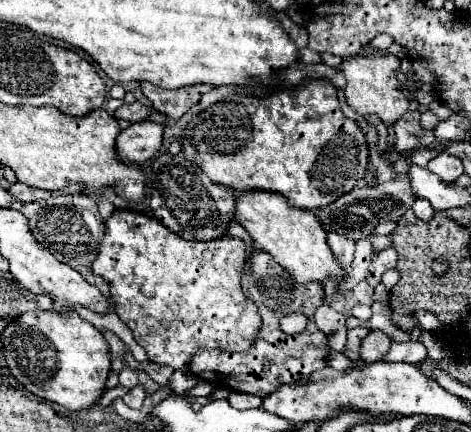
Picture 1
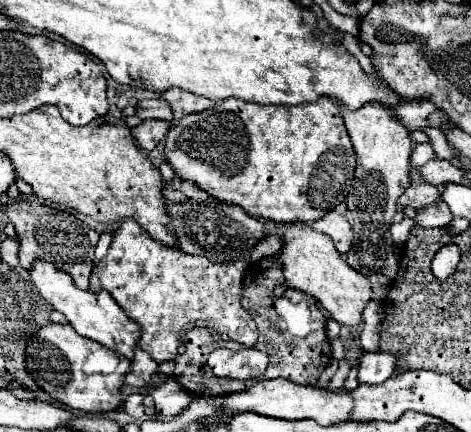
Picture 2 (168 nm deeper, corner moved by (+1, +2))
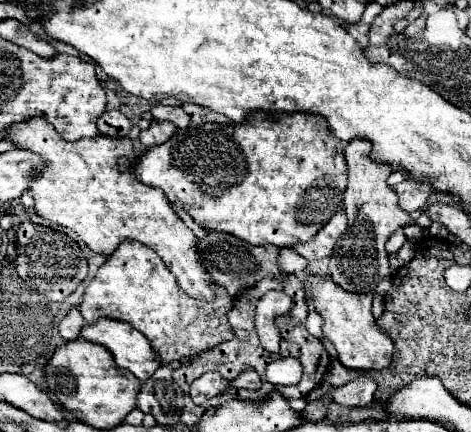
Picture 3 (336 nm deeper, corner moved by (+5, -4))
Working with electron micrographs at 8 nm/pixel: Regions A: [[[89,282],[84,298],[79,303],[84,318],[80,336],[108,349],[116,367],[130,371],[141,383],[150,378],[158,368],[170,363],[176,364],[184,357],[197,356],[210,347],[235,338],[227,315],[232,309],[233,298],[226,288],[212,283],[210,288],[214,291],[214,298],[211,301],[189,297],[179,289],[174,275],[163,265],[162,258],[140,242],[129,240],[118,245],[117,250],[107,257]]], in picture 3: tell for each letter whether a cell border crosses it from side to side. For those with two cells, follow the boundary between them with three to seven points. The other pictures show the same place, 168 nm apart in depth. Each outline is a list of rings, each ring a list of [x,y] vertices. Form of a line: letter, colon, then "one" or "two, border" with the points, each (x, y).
A: two, border (84, 323), (103, 316), (128, 322), (147, 340), (161, 366)

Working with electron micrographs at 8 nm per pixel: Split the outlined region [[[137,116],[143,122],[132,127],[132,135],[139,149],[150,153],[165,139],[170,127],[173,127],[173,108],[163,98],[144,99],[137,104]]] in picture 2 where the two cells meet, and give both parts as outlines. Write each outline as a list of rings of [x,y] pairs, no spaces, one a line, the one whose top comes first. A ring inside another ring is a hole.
[[[163,98],[142,100],[137,104],[137,116],[143,120],[173,121],[173,108]]]
[[[146,119],[140,125],[132,127],[132,135],[139,149],[150,153],[157,145],[165,139],[165,136],[173,127],[173,121],[162,121],[160,119]]]

